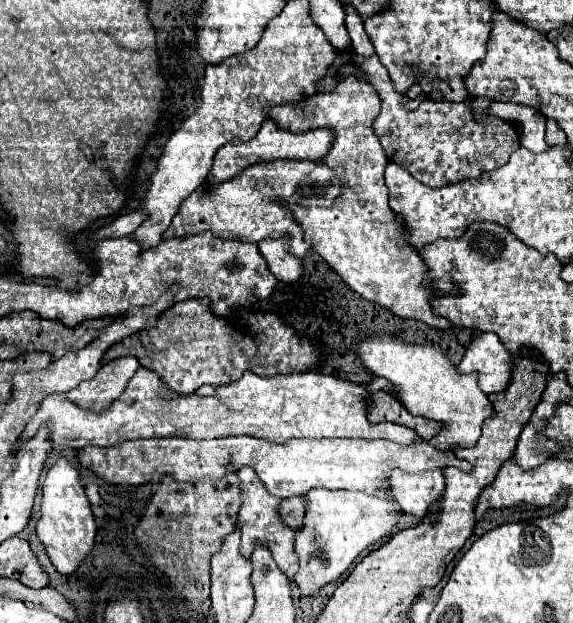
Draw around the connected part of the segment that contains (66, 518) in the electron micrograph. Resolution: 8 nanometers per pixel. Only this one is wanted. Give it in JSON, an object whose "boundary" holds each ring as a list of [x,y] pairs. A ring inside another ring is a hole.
{"boundary":[[[66,457],[56,459],[56,463],[48,469],[44,485],[42,485],[42,505],[40,505],[40,519],[36,525],[36,535],[44,543],[46,553],[52,565],[62,573],[70,575],[78,569],[80,561],[90,553],[94,547],[96,537],[96,521],[86,499],[84,487],[80,485],[78,471]]]}

